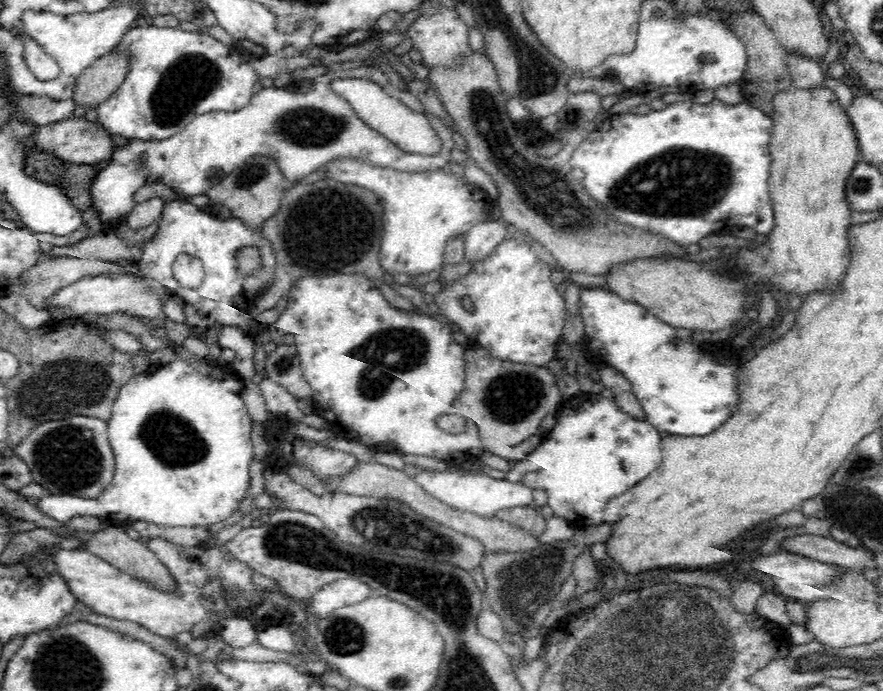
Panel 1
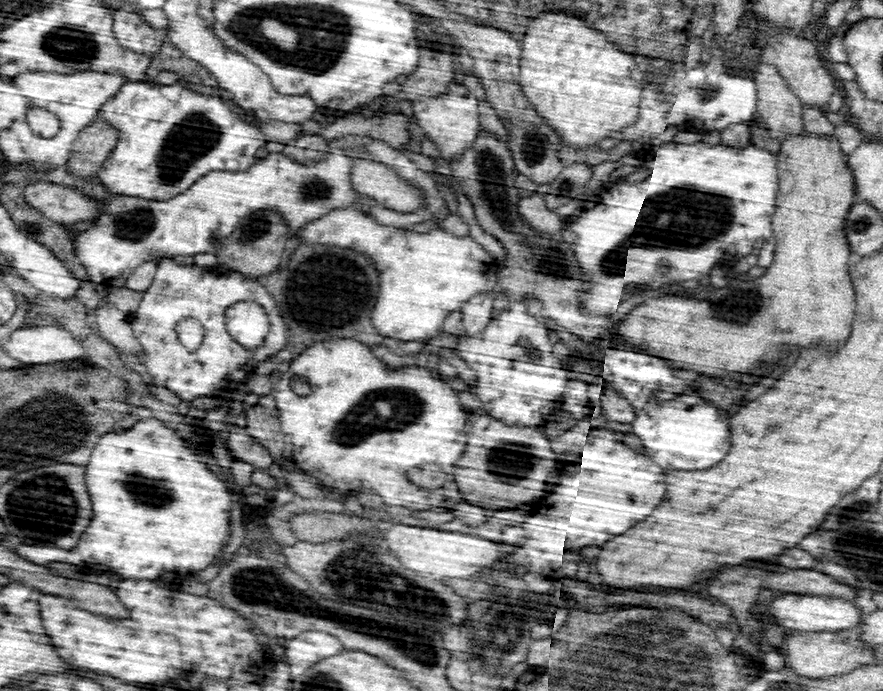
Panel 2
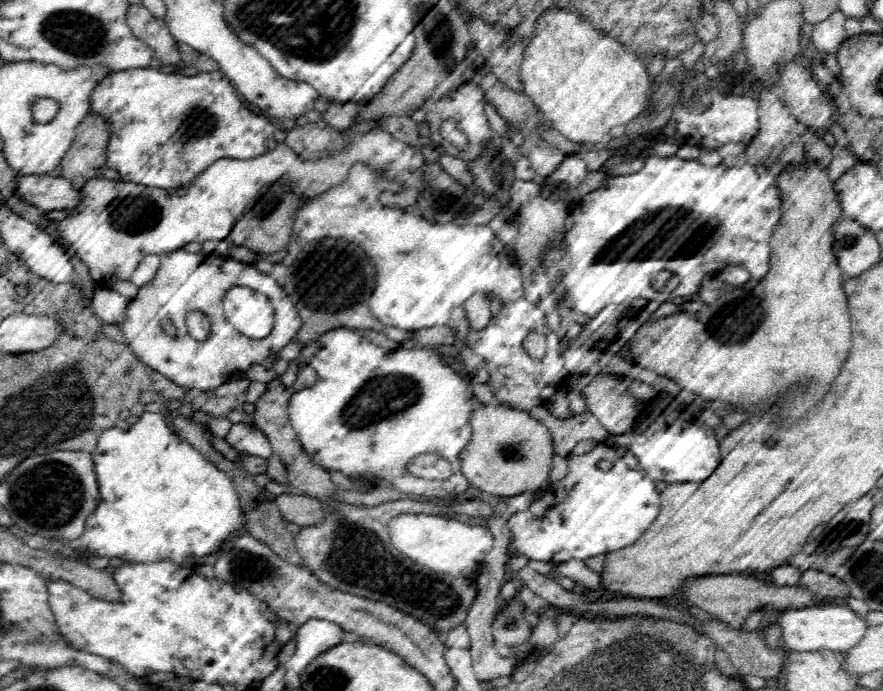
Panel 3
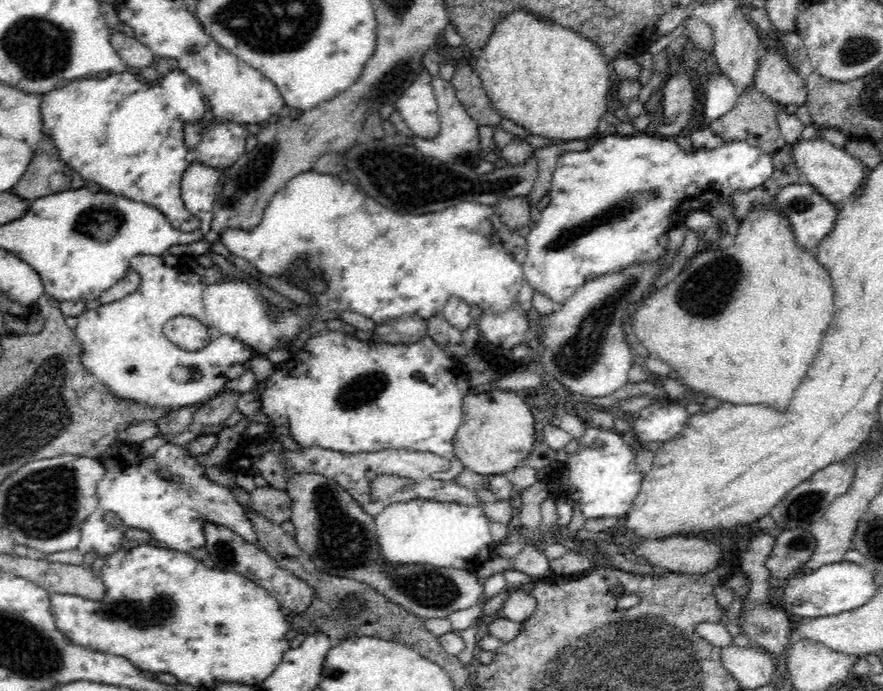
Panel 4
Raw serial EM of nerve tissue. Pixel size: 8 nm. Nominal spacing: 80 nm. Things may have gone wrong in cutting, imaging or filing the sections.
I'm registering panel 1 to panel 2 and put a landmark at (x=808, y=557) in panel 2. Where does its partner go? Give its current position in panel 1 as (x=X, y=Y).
(x=806, y=520)

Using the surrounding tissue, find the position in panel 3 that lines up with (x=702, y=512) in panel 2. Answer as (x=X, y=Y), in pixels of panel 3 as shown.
(x=699, y=526)

